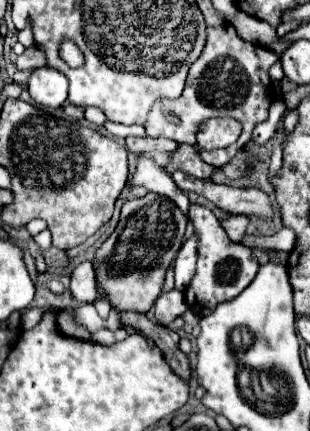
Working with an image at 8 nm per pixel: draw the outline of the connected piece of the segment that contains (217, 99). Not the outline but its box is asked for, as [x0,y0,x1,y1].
[144,24,276,166]

